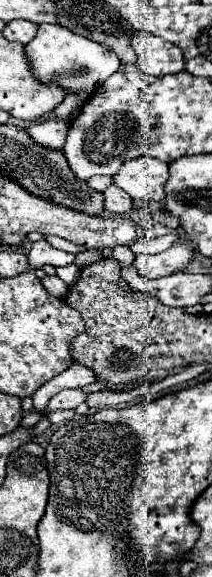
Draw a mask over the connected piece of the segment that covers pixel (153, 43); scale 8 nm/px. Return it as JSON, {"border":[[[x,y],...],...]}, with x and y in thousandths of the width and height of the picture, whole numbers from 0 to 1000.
{"border":[[[632,55],[613,62],[613,76],[651,97],[642,111],[689,128],[764,132],[792,125],[858,125],[868,121],[868,104],[858,104],[849,87],[708,55]]]}

